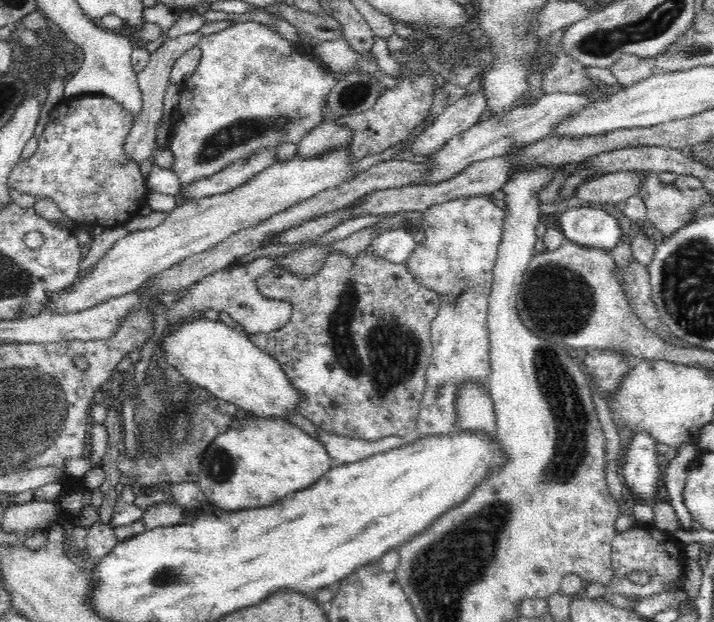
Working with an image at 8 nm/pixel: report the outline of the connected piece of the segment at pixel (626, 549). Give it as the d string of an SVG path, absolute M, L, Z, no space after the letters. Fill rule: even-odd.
M633 526L627 532L617 532L617 536L614 538L612 544L612 580L608 584L600 583L588 583L584 582L584 588L582 595L595 599L604 594L621 594L624 596L630 596L630 598L644 598L644 596L654 596L654 594L664 593L664 590L668 588L670 582L681 578L684 570L684 545L679 543L676 538L668 532L661 532L655 526L654 527L640 527ZM632 572L648 572L650 580L647 584L636 584L630 580L630 574Z

